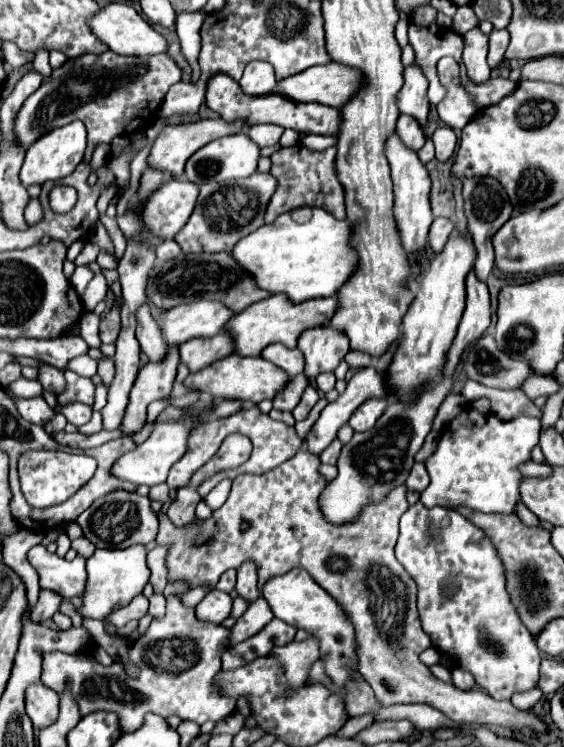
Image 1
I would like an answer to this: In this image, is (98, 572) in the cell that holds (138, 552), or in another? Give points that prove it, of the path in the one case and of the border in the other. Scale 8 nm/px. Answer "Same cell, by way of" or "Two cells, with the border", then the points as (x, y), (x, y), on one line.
Same cell, by way of (118, 563)

